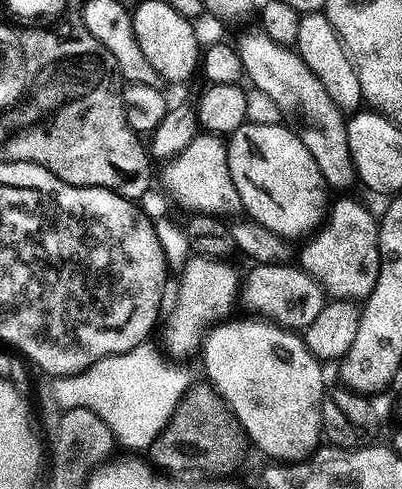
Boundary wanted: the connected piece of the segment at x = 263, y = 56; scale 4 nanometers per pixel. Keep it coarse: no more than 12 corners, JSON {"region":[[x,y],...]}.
{"region":[[261,33],[236,43],[327,188],[355,186],[347,116],[297,50]]}

